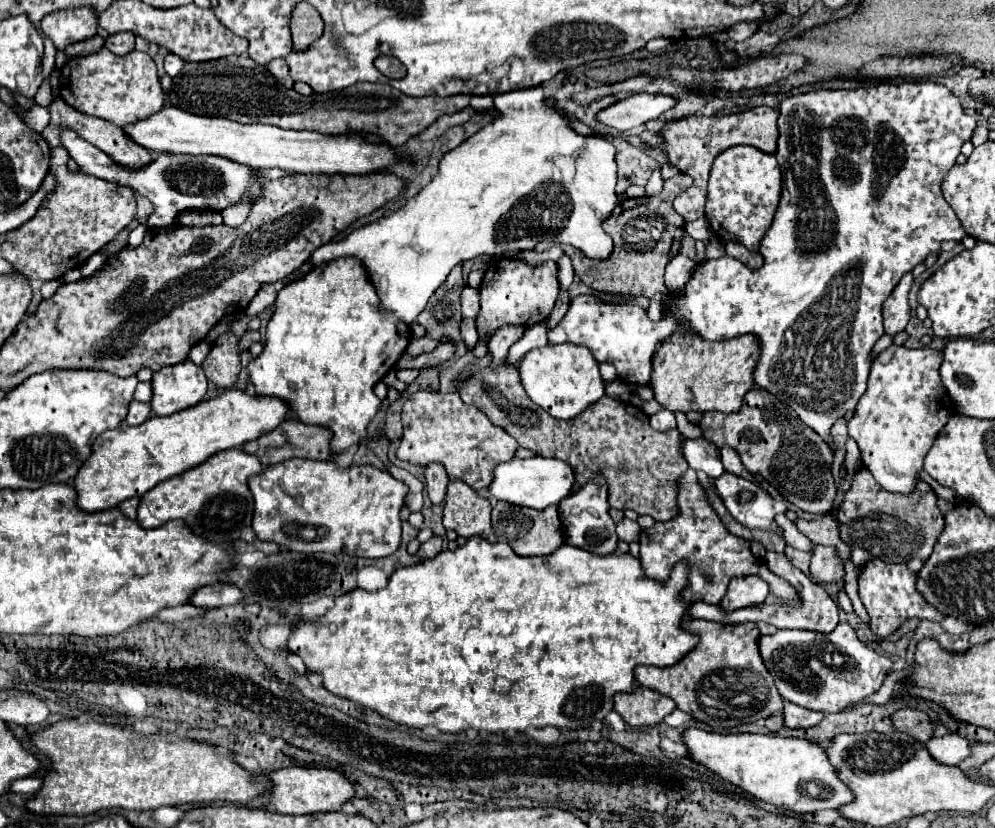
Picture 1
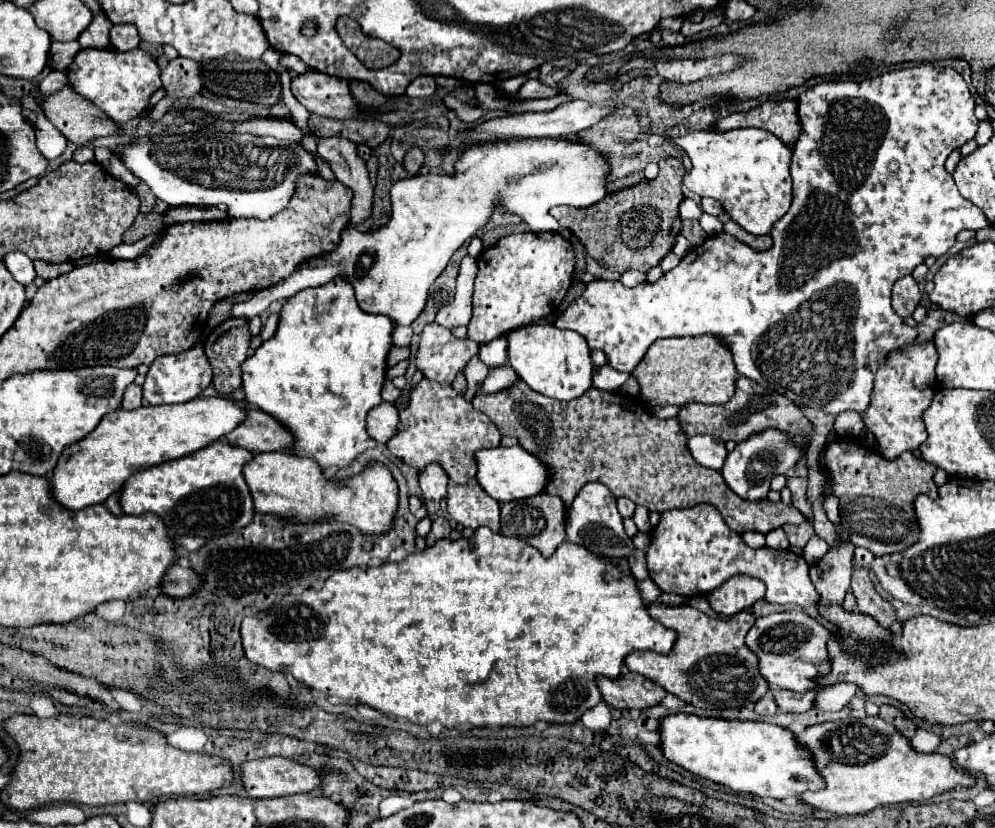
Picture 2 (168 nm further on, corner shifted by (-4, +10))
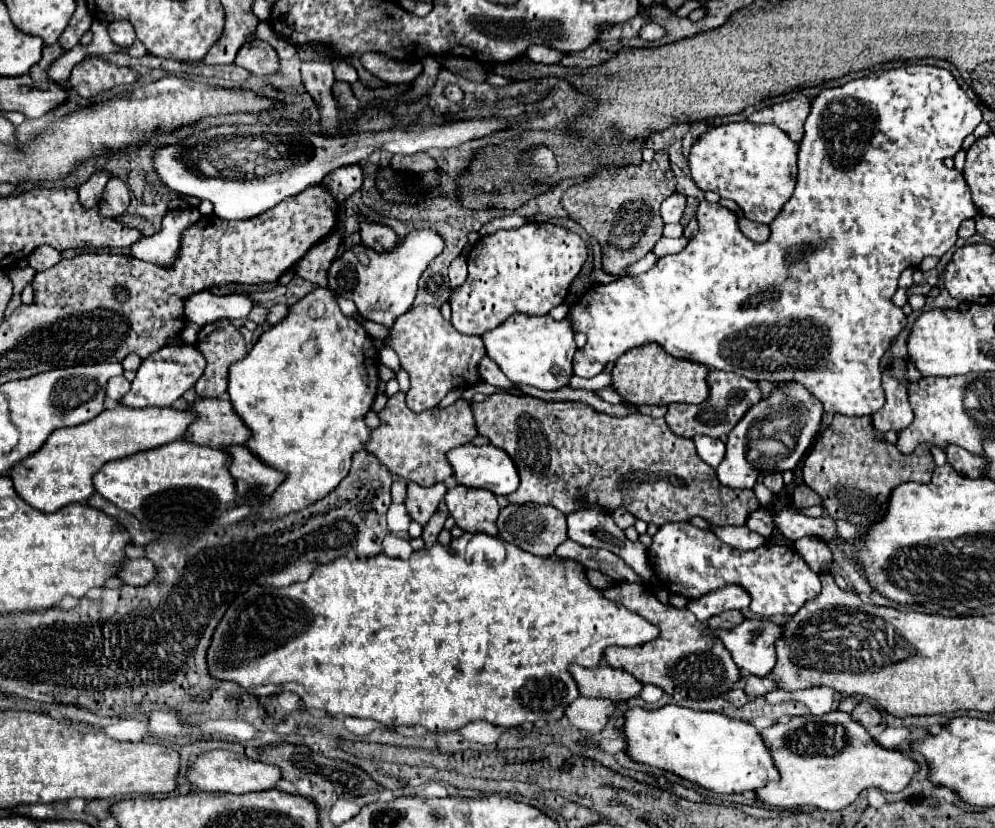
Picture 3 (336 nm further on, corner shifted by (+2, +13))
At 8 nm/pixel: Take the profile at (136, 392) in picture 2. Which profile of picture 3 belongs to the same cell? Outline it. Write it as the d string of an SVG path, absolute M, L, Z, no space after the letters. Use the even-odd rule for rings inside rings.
M121 375L121 377L113 377L113 379L109 379L109 383L107 383L107 397L111 397L111 399L115 399L117 403L127 395L127 391L129 391L129 387L131 387L131 383Z

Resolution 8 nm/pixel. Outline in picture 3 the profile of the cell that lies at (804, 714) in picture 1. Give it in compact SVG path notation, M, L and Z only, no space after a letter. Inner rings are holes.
M747 675L747 677L743 677L743 683L745 683L745 693L749 697L753 697L753 699L755 697L763 697L765 693L779 689L777 683L771 677L753 677L753 675Z

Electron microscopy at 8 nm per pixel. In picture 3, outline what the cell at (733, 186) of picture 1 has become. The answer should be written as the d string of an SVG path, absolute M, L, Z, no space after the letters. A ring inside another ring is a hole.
M749 121L711 127L691 147L691 179L701 191L715 191L733 199L743 215L755 223L769 225L795 189L797 143L775 125L755 125Z

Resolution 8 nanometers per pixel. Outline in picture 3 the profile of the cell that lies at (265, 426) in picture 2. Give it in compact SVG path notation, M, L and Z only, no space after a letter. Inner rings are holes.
M197 399L189 409L197 411L199 417L185 433L187 441L209 447L231 447L245 445L253 435L227 399Z

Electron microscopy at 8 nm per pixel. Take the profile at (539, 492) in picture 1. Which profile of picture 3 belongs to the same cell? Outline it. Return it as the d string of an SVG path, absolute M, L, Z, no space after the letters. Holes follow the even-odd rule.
M461 445L455 447L447 453L447 459L455 471L455 479L465 485L465 487L479 487L479 489L487 489L493 495L511 495L513 491L517 491L519 487L519 475L517 475L517 467L513 465L513 461L509 459L509 455L505 451L501 451L499 447L493 445Z

